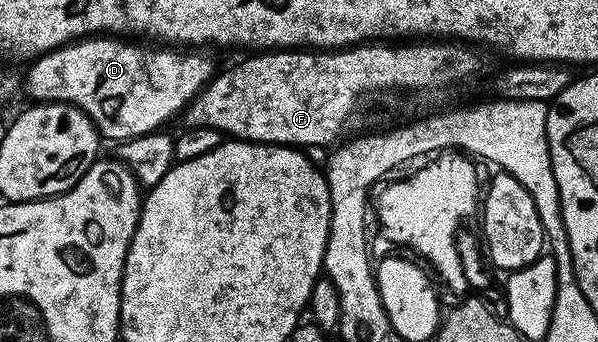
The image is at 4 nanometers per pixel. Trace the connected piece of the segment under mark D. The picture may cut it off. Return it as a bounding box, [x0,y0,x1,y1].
[26,33,216,141]

